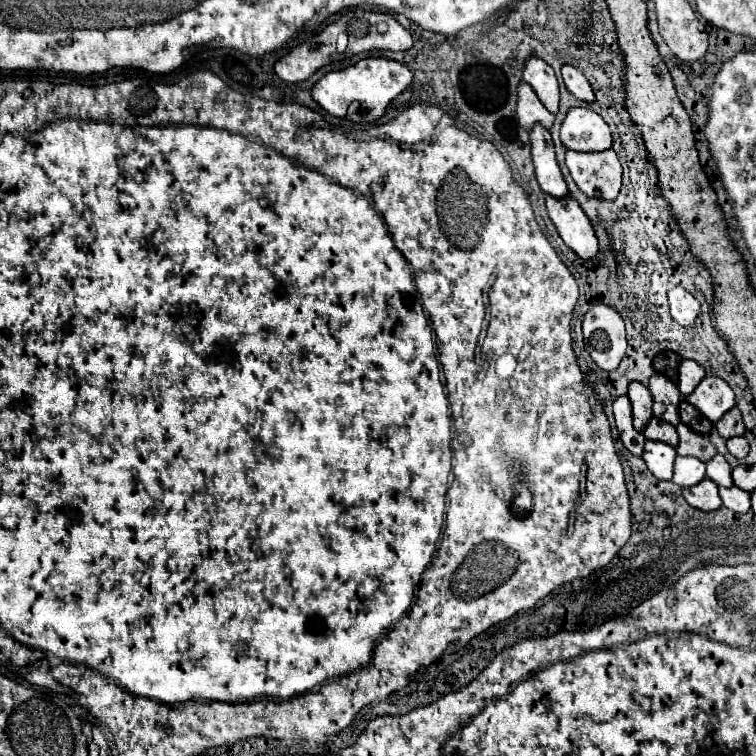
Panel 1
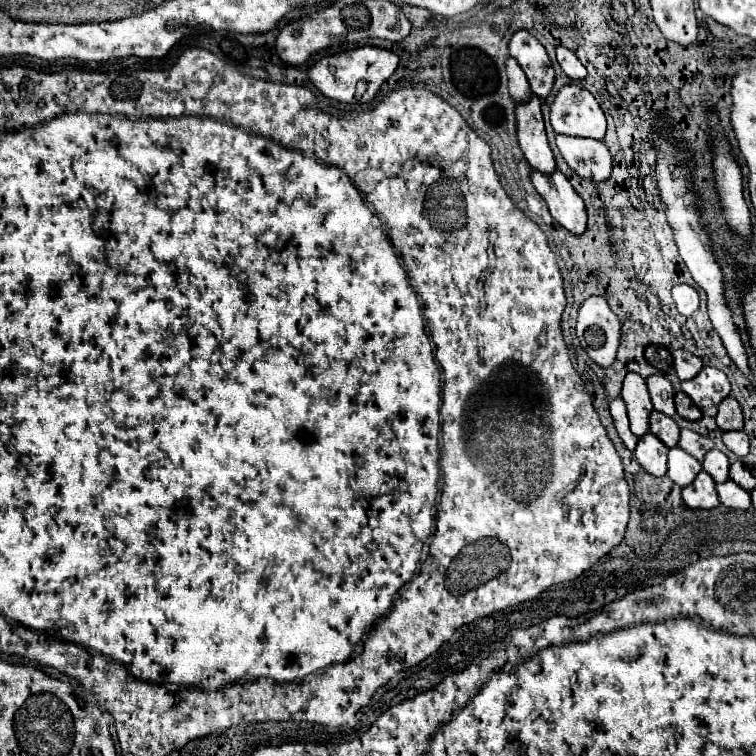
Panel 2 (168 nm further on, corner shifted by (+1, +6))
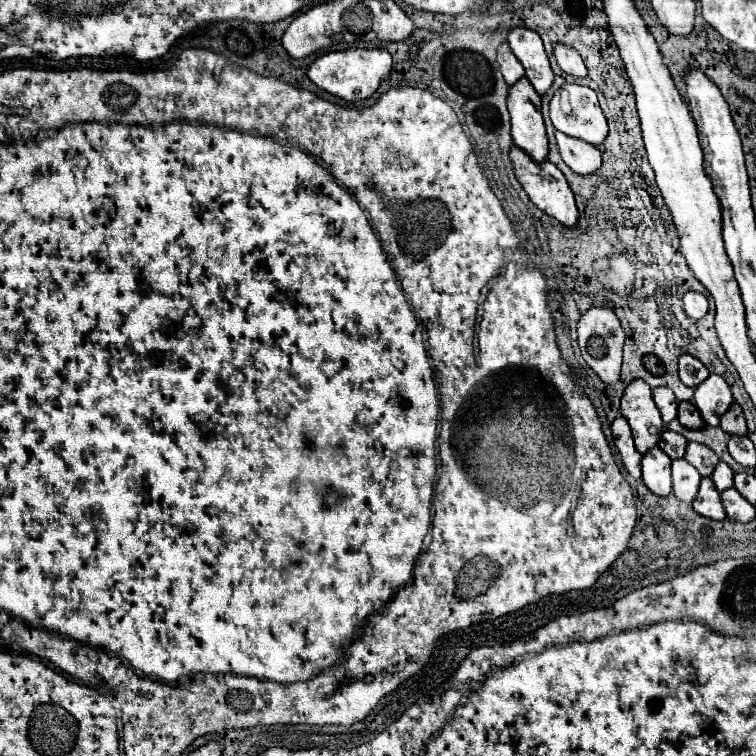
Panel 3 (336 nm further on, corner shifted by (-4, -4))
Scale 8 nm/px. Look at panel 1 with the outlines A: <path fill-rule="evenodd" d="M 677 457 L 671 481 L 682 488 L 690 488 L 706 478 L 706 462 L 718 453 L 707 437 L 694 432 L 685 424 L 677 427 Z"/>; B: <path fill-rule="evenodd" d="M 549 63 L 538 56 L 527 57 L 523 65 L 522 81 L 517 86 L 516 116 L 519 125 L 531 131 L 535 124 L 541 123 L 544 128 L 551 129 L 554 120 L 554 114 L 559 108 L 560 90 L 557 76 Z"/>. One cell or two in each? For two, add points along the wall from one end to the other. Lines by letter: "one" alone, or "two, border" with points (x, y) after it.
A: two, border (677, 455), (694, 456), (705, 463)
B: two, border (522, 81), (525, 81), (530, 86), (538, 99), (553, 115)

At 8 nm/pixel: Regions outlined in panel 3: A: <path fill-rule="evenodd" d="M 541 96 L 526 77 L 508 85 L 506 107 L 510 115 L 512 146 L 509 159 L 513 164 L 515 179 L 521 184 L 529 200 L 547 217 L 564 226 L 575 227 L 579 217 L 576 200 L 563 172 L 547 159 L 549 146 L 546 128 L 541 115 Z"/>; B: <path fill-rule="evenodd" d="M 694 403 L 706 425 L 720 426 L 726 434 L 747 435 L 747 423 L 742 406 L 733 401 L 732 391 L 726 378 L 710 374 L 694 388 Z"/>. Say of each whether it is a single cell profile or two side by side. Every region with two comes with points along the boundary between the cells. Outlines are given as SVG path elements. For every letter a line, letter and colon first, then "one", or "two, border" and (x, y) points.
A: two, border (512, 143), (520, 147), (536, 161), (547, 159)
B: two, border (733, 401), (720, 416), (720, 425)

